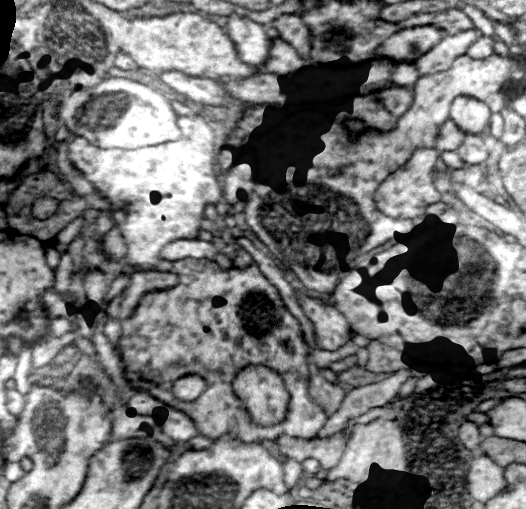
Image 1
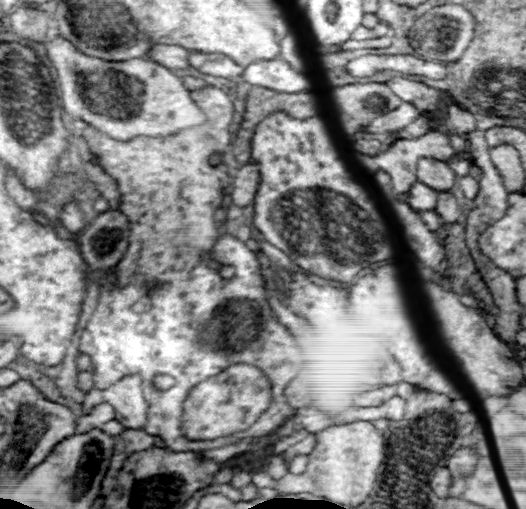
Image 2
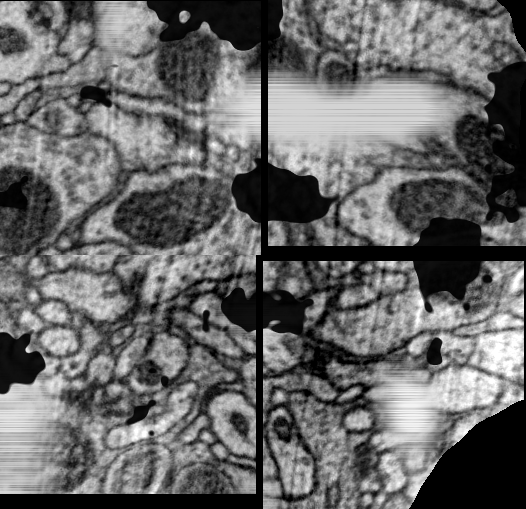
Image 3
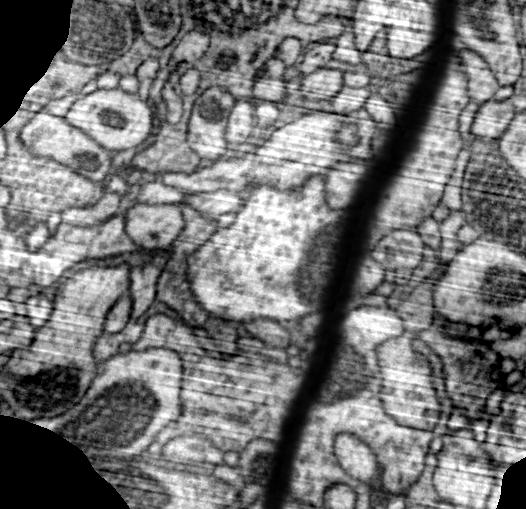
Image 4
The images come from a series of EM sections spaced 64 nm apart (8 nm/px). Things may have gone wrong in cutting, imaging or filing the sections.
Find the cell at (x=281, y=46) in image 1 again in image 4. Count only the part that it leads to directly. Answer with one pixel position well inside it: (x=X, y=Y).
(x=221, y=202)

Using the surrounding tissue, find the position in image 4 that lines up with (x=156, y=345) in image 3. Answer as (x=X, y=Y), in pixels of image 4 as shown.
(x=223, y=139)

